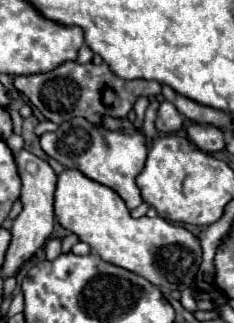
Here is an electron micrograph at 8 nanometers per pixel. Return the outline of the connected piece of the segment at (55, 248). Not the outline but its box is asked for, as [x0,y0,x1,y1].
[45,237,61,261]

